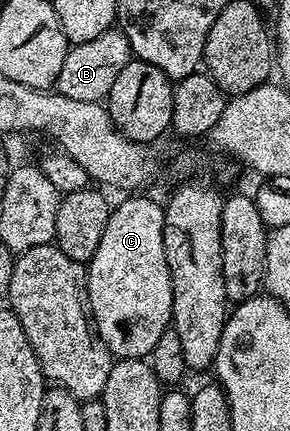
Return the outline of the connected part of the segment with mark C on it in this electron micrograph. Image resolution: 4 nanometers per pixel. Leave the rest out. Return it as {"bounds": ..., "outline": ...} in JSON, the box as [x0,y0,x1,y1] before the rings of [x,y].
{"bounds":[86,196,172,359],"outline":[[[128,196],[125,202],[115,203],[114,209],[106,220],[106,232],[102,232],[102,241],[98,243],[98,252],[86,264],[86,306],[90,311],[91,321],[94,323],[95,333],[108,346],[108,351],[117,359],[143,358],[151,355],[154,344],[172,326],[172,270],[166,264],[166,248],[164,247],[164,206],[156,203],[152,198],[136,198],[140,196]]]}

